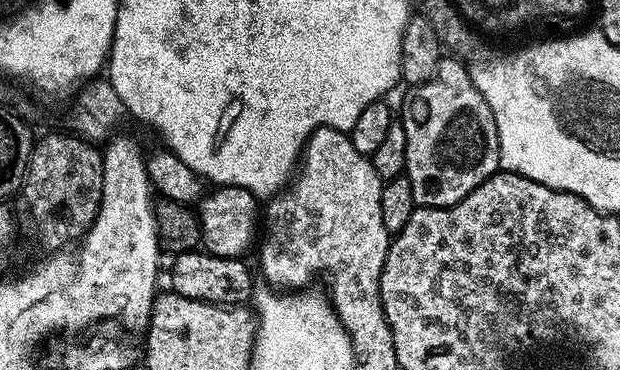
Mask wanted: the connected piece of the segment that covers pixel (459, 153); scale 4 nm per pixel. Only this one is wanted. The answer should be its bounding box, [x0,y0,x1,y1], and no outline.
[402,58,500,208]

